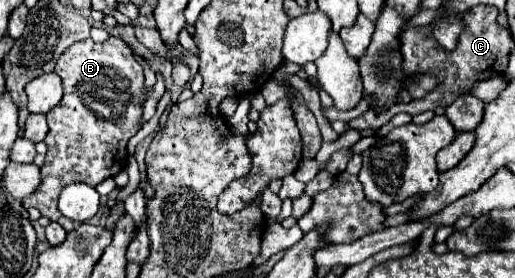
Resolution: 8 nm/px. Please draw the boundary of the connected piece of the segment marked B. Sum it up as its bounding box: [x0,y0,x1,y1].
[22,37,146,221]

